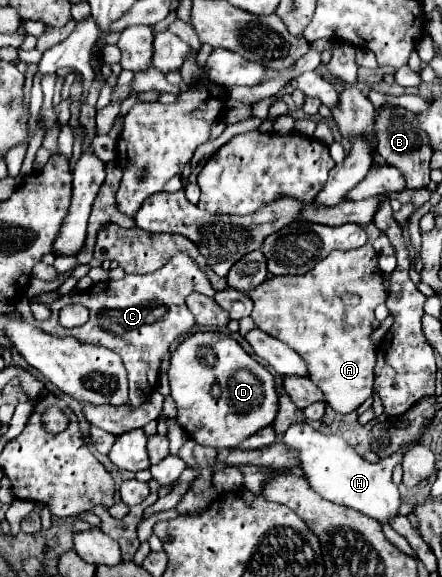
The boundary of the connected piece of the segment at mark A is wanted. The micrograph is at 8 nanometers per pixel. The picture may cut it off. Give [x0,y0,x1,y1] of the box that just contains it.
[249,242,387,414]

